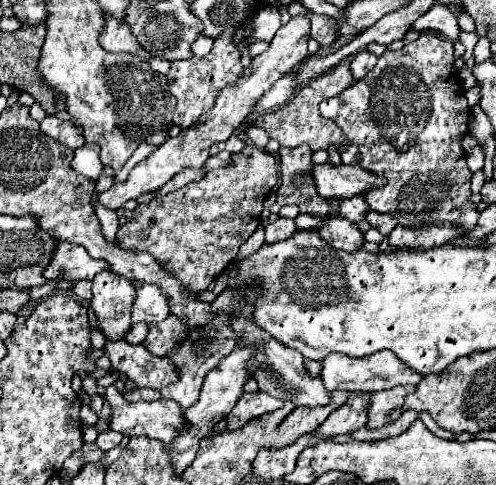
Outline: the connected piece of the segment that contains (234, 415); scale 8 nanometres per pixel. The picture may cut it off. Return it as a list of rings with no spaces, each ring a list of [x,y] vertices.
[[[263,391],[257,393],[243,393],[239,403],[231,409],[231,413],[225,417],[227,421],[227,431],[241,429],[245,423],[259,419],[271,411],[271,397]]]

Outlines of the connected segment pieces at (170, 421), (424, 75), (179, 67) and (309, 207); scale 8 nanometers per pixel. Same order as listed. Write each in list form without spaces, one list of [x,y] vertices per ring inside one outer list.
[[[113,385],[107,387],[105,393],[107,403],[111,405],[111,415],[109,415],[109,427],[117,433],[123,433],[127,437],[139,437],[145,435],[149,439],[159,439],[163,443],[171,443],[171,439],[175,439],[177,431],[183,427],[183,411],[179,409],[179,405],[175,405],[175,401],[167,401],[167,399],[157,399],[157,401],[137,401],[137,403],[129,403],[121,391],[117,391]]]
[[[423,33],[417,41],[399,51],[387,49],[361,81],[355,81],[339,97],[325,99],[319,105],[321,115],[333,119],[343,129],[345,137],[351,139],[349,147],[341,147],[343,163],[359,165],[387,177],[387,185],[383,189],[375,189],[375,193],[367,193],[365,197],[371,211],[389,213],[405,227],[419,227],[427,221],[445,219],[469,233],[479,217],[477,207],[469,203],[473,173],[465,163],[465,151],[461,147],[461,139],[467,135],[469,107],[455,77],[453,63],[453,41],[435,33]]]
[[[237,23],[231,29],[225,29],[219,37],[213,41],[213,49],[209,51],[207,57],[189,57],[185,61],[175,61],[171,63],[167,71],[167,83],[171,95],[177,99],[175,113],[173,113],[173,123],[181,129],[191,127],[211,105],[215,103],[217,93],[223,89],[223,85],[229,85],[231,81],[237,81],[239,75],[243,73],[243,65],[239,61],[239,51],[237,45],[233,43],[235,33],[241,29],[243,23]]]
[[[299,145],[295,149],[281,147],[281,187],[277,189],[277,203],[297,205],[299,213],[309,213],[321,217],[323,221],[331,217],[333,207],[327,199],[319,197],[315,189],[315,179],[311,175],[311,149]]]

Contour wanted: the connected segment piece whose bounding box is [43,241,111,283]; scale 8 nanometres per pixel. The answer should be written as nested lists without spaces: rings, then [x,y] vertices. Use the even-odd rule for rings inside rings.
[[[61,241],[51,259],[51,265],[43,275],[47,279],[65,279],[77,283],[81,279],[93,281],[93,277],[105,269],[111,269],[111,265],[107,265],[107,261],[103,259],[91,257],[87,249],[83,249],[83,245]]]

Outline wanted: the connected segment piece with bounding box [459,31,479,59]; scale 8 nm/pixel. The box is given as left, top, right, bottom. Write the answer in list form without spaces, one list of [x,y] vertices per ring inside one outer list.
[[[459,33],[459,41],[465,45],[465,55],[463,55],[463,59],[469,59],[471,55],[473,55],[473,49],[475,49],[475,45],[477,45],[477,41],[479,41],[479,37],[475,35],[475,33]]]

